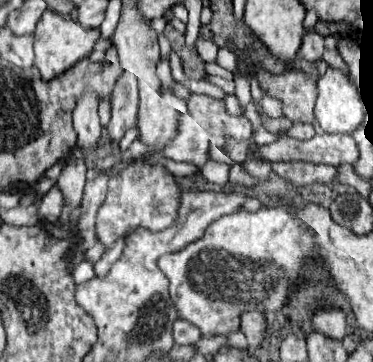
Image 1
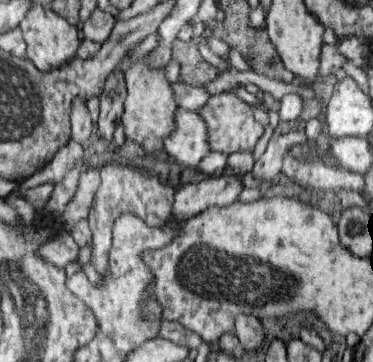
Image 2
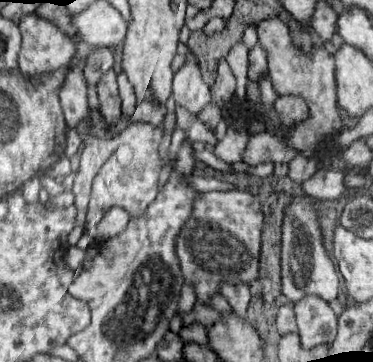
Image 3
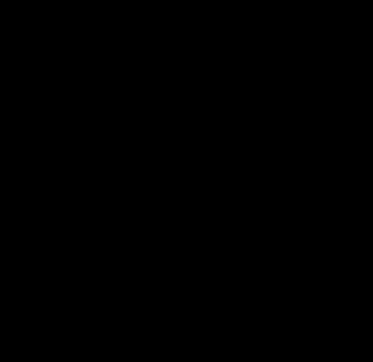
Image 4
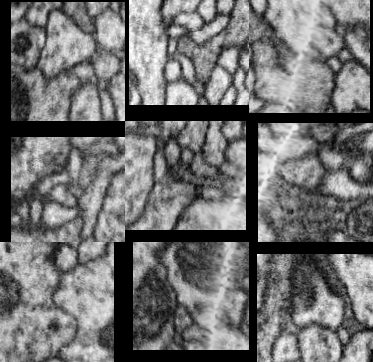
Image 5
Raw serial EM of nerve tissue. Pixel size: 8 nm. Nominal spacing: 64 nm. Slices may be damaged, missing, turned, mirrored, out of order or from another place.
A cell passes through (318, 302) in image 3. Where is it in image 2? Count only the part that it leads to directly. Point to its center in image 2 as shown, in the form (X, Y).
(304, 361)

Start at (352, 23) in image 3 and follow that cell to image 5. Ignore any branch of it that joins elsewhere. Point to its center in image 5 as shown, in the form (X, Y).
(365, 49)

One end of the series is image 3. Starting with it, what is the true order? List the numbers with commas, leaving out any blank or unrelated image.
3, 5, 1, 2

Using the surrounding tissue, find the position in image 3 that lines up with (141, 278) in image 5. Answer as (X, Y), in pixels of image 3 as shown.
(139, 266)

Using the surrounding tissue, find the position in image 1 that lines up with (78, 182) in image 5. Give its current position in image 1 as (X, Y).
(83, 168)

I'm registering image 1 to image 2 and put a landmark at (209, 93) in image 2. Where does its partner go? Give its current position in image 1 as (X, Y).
(192, 86)

